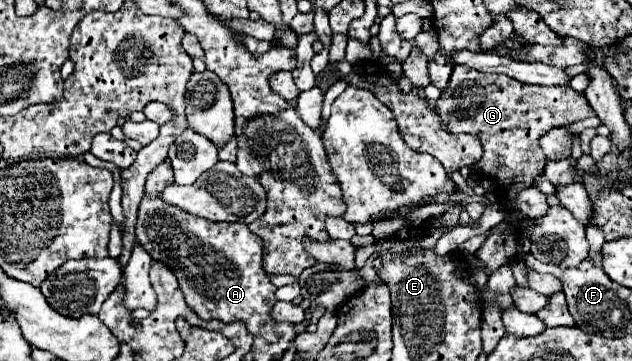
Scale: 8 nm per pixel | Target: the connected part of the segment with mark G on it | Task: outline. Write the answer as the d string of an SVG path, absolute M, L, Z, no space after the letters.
M455 65L447 89L441 91L441 97L435 105L439 117L443 117L443 127L449 133L469 133L479 137L483 145L483 157L471 167L481 175L495 177L497 187L501 187L501 207L505 209L505 219L489 231L489 237L477 249L475 257L483 263L481 271L491 275L495 269L509 265L517 259L519 243L519 209L515 199L519 191L533 187L535 181L543 175L545 155L539 149L537 141L553 127L565 123L593 117L595 111L585 101L583 95L571 87L543 87L543 85L525 85L507 75L481 73L467 65Z

